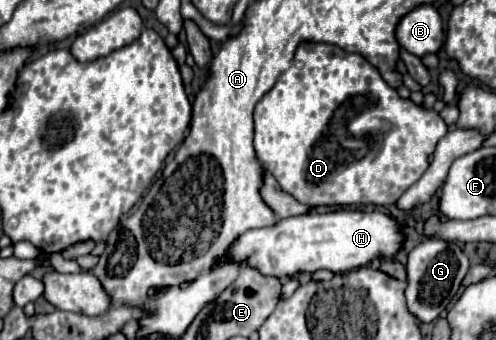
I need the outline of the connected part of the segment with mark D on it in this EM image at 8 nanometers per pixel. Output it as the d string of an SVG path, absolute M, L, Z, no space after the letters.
M301 43L295 51L293 57L293 65L283 71L277 79L277 83L273 85L273 89L269 89L259 103L255 105L253 111L253 123L255 123L255 135L253 135L253 147L255 153L259 157L259 161L265 165L267 171L271 171L271 175L277 179L279 187L289 193L291 197L295 197L299 203L307 205L307 207L325 207L325 205L375 205L375 207L387 207L393 205L407 187L411 187L427 169L429 165L429 155L435 151L437 141L447 133L447 125L441 119L441 115L433 109L425 109L421 105L415 105L411 99L403 99L399 97L399 93L385 83L385 79L381 77L381 73L359 53L345 53L341 47L337 45L329 45L329 43Z

